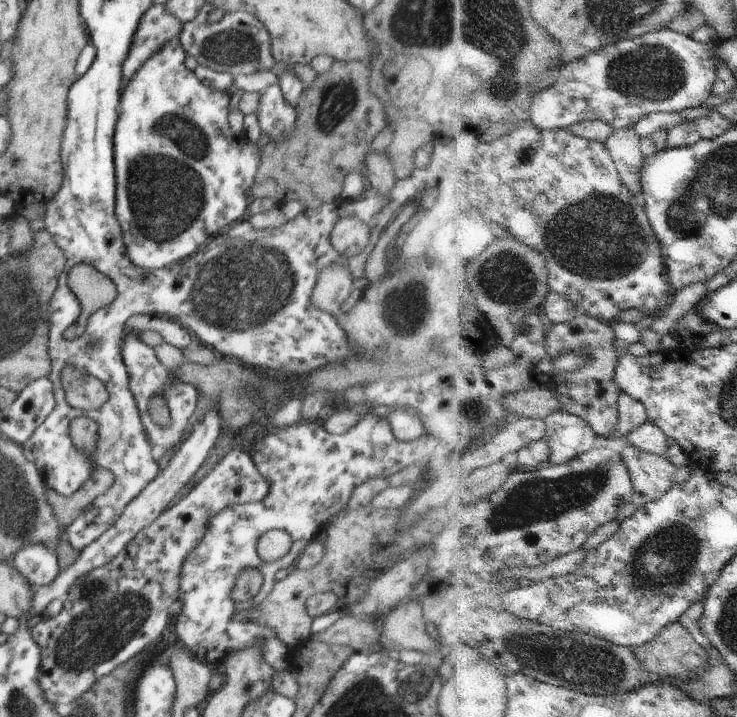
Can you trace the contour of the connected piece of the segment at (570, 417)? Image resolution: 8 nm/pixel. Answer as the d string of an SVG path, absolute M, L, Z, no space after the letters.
M558 411L545 420L546 436L552 445L551 464L566 464L596 446L595 428L580 415Z

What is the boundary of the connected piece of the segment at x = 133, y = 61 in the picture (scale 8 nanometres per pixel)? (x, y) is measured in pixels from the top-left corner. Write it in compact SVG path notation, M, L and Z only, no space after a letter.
M152 5L142 14L123 64L122 88L143 62L166 41L179 38L184 22L168 14L164 5Z

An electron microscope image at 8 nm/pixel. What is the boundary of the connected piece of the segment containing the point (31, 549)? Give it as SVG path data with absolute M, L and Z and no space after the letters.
M34 543L19 550L12 560L32 589L50 584L60 572L54 546Z

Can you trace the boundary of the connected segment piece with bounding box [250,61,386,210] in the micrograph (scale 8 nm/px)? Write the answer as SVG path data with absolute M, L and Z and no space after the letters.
M334 61L334 66L322 74L322 76L317 75L314 82L307 88L300 96L298 104L296 105L297 110L297 120L295 122L295 132L287 137L287 142L283 143L276 148L268 147L264 154L262 154L262 164L258 168L258 172L255 176L255 184L250 192L250 198L253 200L255 198L264 198L265 196L280 195L280 200L283 202L288 202L290 200L300 201L306 210L316 209L324 202L337 203L342 202L340 198L340 189L344 184L344 178L348 176L352 171L360 171L364 166L365 153L368 152L373 138L385 127L386 125L386 108L380 99L370 91L368 87L368 81L370 79L370 69L362 61Z

